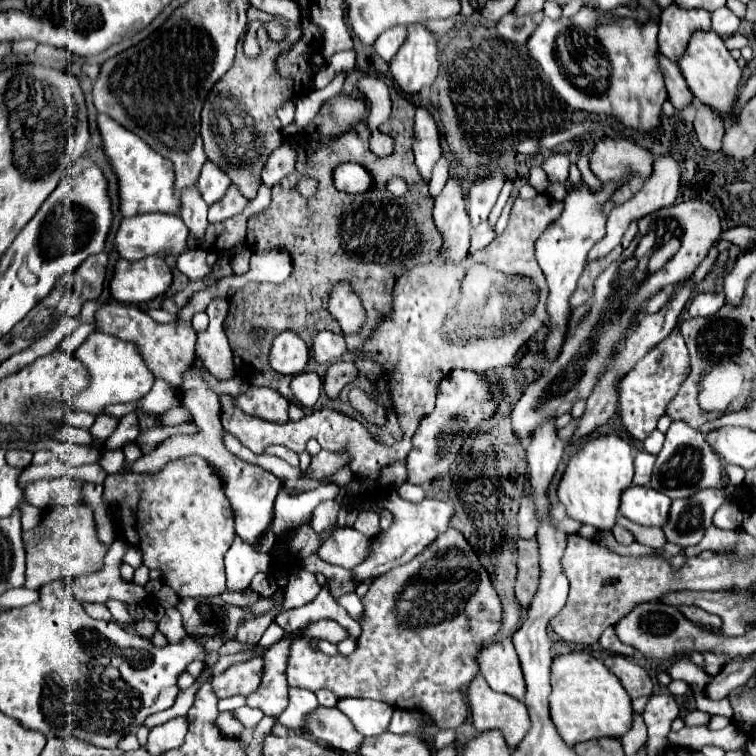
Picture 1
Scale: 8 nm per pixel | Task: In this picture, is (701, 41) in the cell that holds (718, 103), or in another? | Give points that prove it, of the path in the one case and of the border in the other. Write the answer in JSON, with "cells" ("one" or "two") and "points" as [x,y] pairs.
{"cells":"one","points":[[720,86]]}

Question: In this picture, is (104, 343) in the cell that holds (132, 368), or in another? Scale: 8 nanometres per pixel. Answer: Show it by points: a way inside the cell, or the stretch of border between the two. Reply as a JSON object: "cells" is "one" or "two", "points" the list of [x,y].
{"cells":"one","points":[[118,355]]}

